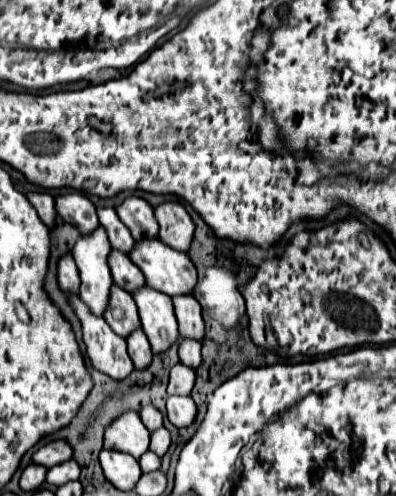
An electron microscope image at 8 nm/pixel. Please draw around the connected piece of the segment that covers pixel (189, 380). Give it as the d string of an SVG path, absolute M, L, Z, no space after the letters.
M177 363L171 369L167 393L169 395L189 395L193 385L195 385L195 371L187 369L187 365L183 365L183 363Z

